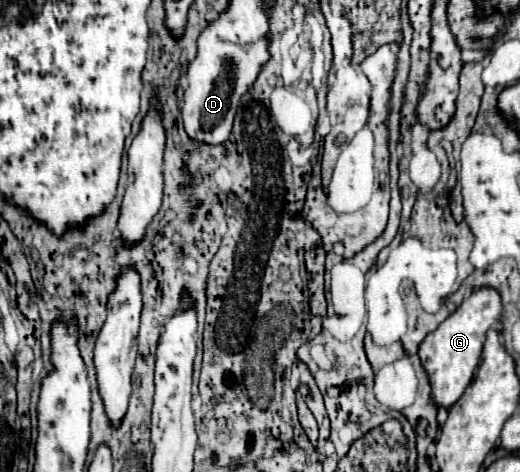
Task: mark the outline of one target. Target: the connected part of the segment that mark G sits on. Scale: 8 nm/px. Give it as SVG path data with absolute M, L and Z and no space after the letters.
M482 286L472 290L472 294L450 314L434 332L430 332L420 344L420 360L426 368L432 384L432 400L436 406L450 408L466 390L474 378L474 370L480 362L482 346L486 342L486 330L496 324L502 316L502 298L498 290Z

